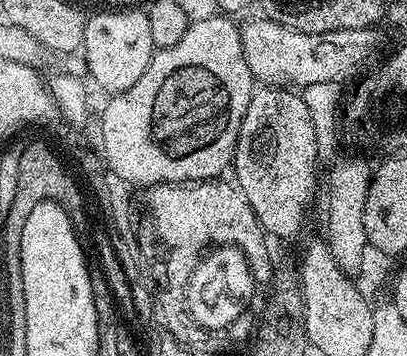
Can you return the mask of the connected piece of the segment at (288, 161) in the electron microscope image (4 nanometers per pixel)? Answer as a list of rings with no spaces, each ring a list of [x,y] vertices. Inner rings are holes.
[[[260,87],[253,92],[238,131],[236,154],[230,166],[231,172],[236,172],[236,188],[250,203],[262,228],[276,237],[296,237],[303,231],[312,196],[316,193],[316,125],[307,103],[299,95],[288,87]]]

